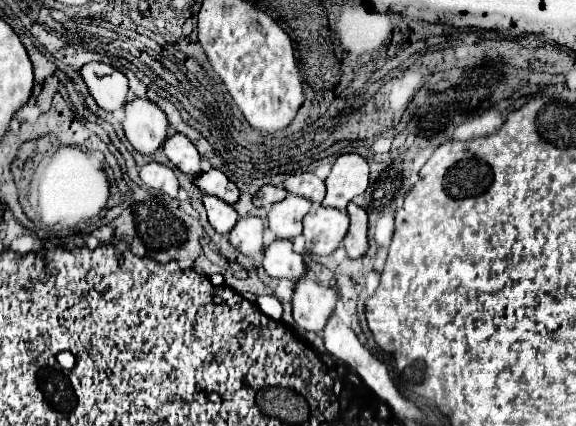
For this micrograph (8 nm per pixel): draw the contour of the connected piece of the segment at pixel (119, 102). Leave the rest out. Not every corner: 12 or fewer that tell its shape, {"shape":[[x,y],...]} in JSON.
{"shape":[[111,65],[81,69],[97,105],[117,111],[127,105],[129,81]]}

